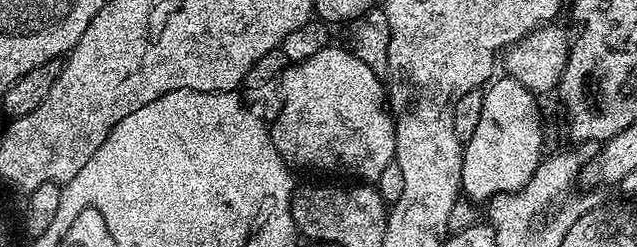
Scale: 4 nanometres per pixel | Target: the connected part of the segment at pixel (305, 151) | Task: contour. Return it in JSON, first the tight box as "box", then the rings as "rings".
{"box":[269,47,395,183],"rings":[[[328,47],[317,51],[317,55],[312,55],[309,59],[288,64],[287,70],[285,70],[281,78],[282,85],[283,106],[280,107],[279,114],[275,117],[275,122],[270,122],[269,128],[273,139],[273,147],[283,156],[288,166],[296,167],[295,165],[300,165],[303,169],[355,169],[356,175],[359,176],[356,178],[362,179],[367,183],[375,183],[381,175],[381,171],[384,171],[385,167],[394,162],[395,119],[391,116],[389,97],[385,92],[384,82],[381,80],[380,74],[374,73],[369,67],[365,67],[365,63],[361,63],[361,59],[357,59],[357,55],[353,55],[350,49],[346,47],[340,47],[340,49]]]}

